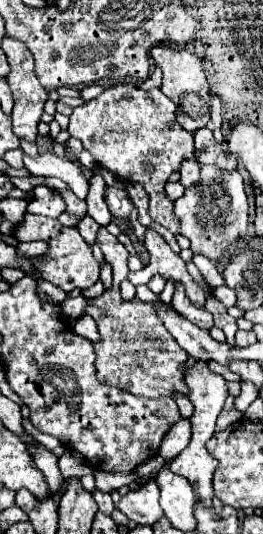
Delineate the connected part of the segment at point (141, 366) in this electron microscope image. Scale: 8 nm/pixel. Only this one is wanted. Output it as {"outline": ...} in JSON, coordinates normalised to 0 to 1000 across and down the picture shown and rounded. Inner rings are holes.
{"outline":[[[414,539],[376,558],[354,558],[323,584],[346,588],[376,610],[384,640],[361,644],[361,689],[369,708],[392,719],[452,723],[551,745],[650,742],[658,734],[711,738],[688,697],[688,682],[711,674],[711,659],[620,614],[620,603],[605,603],[574,573],[529,566],[521,558],[468,566],[452,539]]]}

